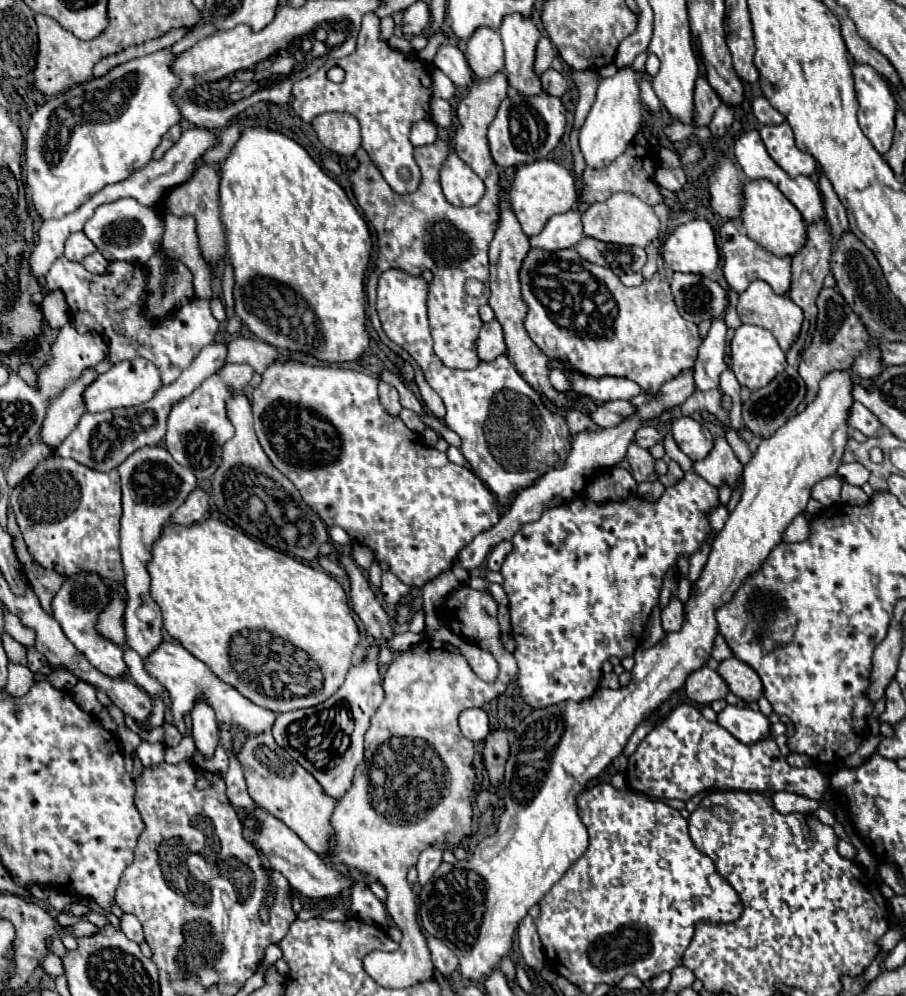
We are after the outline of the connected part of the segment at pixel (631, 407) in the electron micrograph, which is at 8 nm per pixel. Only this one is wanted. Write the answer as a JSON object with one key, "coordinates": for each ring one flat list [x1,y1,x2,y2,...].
{"coordinates":[[606,401,598,405,598,411,592,413,592,421,600,427,614,427,626,421,626,417,634,417,638,413,636,405,630,401]]}

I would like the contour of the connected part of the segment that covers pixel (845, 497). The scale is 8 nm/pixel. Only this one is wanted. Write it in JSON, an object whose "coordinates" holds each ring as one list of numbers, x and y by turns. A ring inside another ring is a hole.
{"coordinates":[[844,483,842,485,842,503,848,503,848,505,866,505,868,503,868,495,860,487]]}

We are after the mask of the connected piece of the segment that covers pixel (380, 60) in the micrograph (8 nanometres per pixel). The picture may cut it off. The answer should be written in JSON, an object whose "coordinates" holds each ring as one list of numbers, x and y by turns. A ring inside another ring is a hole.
{"coordinates":[[366,13,358,31,356,51,350,57,328,61,314,75,296,81,292,101,296,115,306,123,312,123,314,117,330,111,354,115,362,129,362,149,366,149,382,177,394,191,412,193,420,179,410,175,406,181,400,177,400,169,406,167,410,173,418,173,410,145,410,127,420,119,430,119,430,83,430,75,422,61,418,65,416,59,394,51,388,43,380,41,380,19,374,13],[332,65,340,65,346,71,342,83,332,83,326,77,326,71]]}

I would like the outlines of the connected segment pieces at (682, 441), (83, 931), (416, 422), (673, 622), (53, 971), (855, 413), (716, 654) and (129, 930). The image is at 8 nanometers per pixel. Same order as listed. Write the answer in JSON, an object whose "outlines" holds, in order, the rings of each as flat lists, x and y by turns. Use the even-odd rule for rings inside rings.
{"outlines":[[[678,417,672,421,672,435,678,447,692,459,704,459,710,453,710,445,714,445,714,437,710,431,692,417]],[[80,921,80,923,72,925,72,927,64,927,64,931,70,933,70,935,92,935,96,931,96,927,92,923,88,923,88,921]],[[403,408,399,416,409,429,414,429,416,433,424,433,426,425,424,425,417,413,410,409]],[[672,597,670,603,662,609,662,627,664,631,678,631,682,627,684,605,678,597]],[[48,953,44,959,42,959,42,969,48,977,56,979,60,975,64,975,64,967,62,967,62,959,60,957,54,957,54,953]],[[852,403,848,415,848,427,862,431,866,437,874,437,876,431,880,429,880,423,862,403]],[[716,635,716,641,714,641,714,649,712,649,712,657,716,661,724,661,724,659,730,659,732,657,732,651,730,647,726,645,726,639,722,635]],[[122,913,122,917,120,917,120,929,126,933,126,937,130,937,136,943,140,943,144,939,142,925,140,925,138,917,134,917,132,913]]]}

